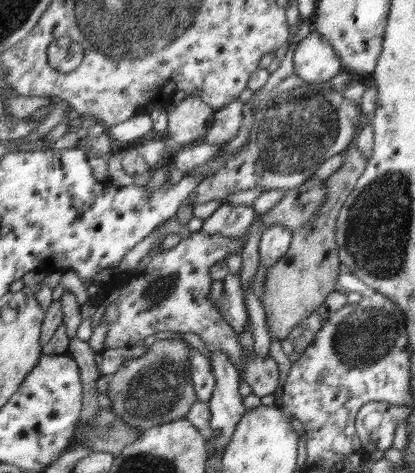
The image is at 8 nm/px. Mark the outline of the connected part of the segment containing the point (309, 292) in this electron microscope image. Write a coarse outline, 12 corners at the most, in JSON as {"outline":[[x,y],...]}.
{"outline":[[359,147],[325,181],[319,211],[266,271],[268,334],[286,339],[339,289],[343,202],[367,166]]}

